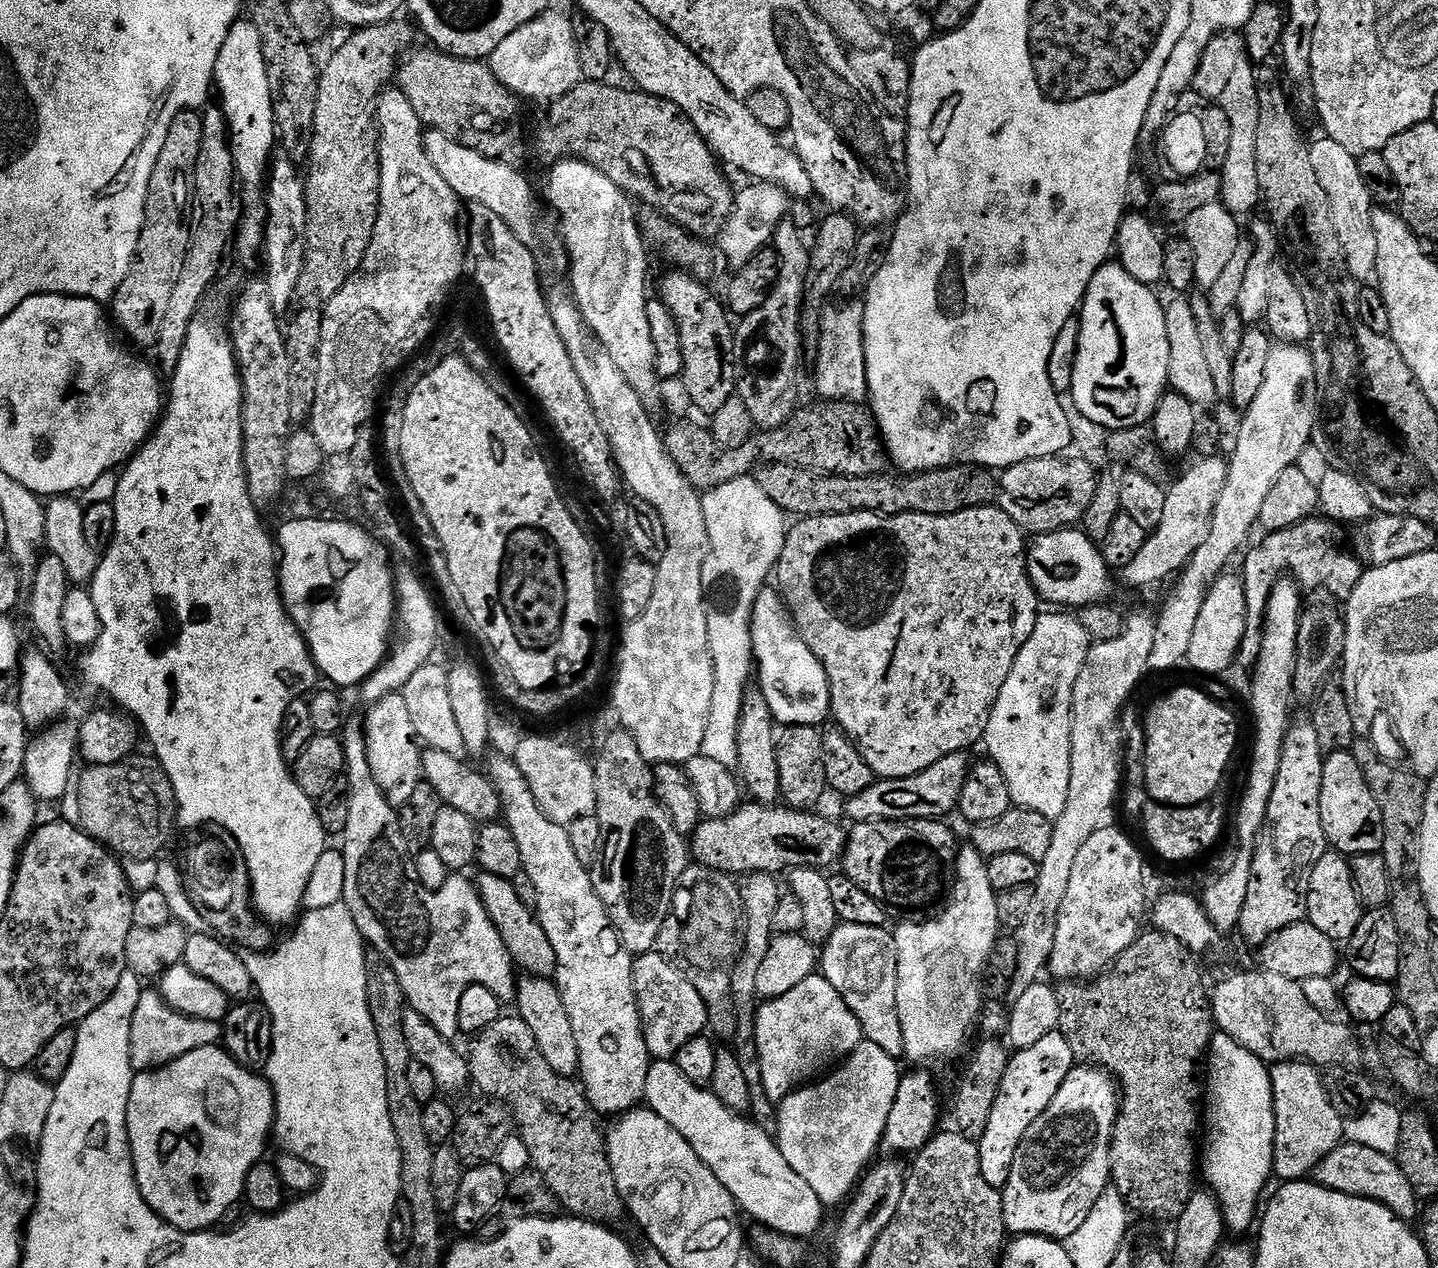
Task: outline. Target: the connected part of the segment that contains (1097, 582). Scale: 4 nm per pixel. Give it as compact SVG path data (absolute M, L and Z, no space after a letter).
M1061 530L1050 532L1039 537L1036 549L1027 553L1028 575L1031 576L1033 584L1036 585L1036 591L1049 605L1064 606L1060 604L1076 604L1083 606L1085 604L1098 604L1109 599L1108 591L1112 588L1110 569L1100 556L1099 547L1093 541L1089 540L1080 530Z

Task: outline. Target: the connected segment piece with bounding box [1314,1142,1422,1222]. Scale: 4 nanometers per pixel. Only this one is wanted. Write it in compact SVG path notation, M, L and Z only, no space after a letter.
M1342 1142L1326 1158L1322 1158L1314 1173L1315 1183L1323 1188L1341 1192L1347 1196L1357 1196L1363 1200L1373 1200L1386 1206L1394 1215L1405 1222L1419 1217L1422 1204L1414 1190L1414 1186L1406 1180L1406 1175L1396 1164L1395 1159L1386 1154L1378 1154L1378 1150L1370 1150L1370 1146L1358 1146Z

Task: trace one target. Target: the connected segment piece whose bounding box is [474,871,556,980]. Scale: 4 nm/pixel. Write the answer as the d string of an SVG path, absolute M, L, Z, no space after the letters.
M481 871L474 883L486 914L490 914L490 922L498 926L498 934L502 934L502 942L506 942L506 950L510 950L512 963L524 976L537 976L542 980L552 980L556 974L556 951L550 946L550 938L546 938L546 930L542 930L536 913L526 901L520 897L516 884L506 878Z

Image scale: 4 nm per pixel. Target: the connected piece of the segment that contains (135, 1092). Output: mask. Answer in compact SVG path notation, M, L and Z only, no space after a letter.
M208 1045L202 1049L190 1051L184 1057L169 1062L163 1068L148 1072L137 1072L132 1077L130 1102L128 1103L128 1144L132 1148L132 1165L136 1171L136 1181L145 1202L168 1223L182 1232L203 1232L215 1229L216 1223L235 1206L241 1203L246 1180L252 1167L265 1159L264 1151L268 1148L268 1136L273 1135L276 1123L276 1096L272 1093L272 1085L263 1075L251 1068L243 1068L234 1057L222 1046Z

